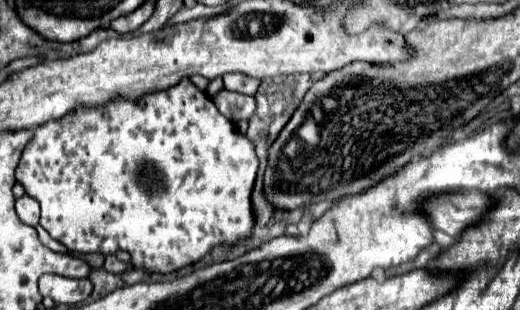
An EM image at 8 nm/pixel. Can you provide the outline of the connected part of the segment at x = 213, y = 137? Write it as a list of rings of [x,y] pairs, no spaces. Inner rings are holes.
[[[184,79],[172,89],[164,89],[160,93],[152,93],[146,97],[140,97],[136,101],[116,99],[110,101],[104,107],[92,107],[92,109],[76,109],[76,113],[70,113],[68,117],[62,117],[60,121],[48,121],[48,125],[38,125],[34,129],[32,141],[24,147],[20,165],[16,169],[16,181],[20,181],[30,197],[34,197],[40,203],[42,217],[40,225],[50,233],[52,239],[60,241],[74,253],[102,253],[110,255],[116,251],[126,251],[132,257],[132,265],[136,269],[144,269],[150,273],[168,275],[174,273],[186,265],[192,265],[200,261],[204,255],[208,255],[214,247],[228,245],[234,247],[236,243],[248,239],[252,235],[256,217],[252,209],[252,189],[258,173],[258,157],[254,153],[254,145],[246,135],[240,135],[214,105],[214,101],[194,87],[190,79]]]

